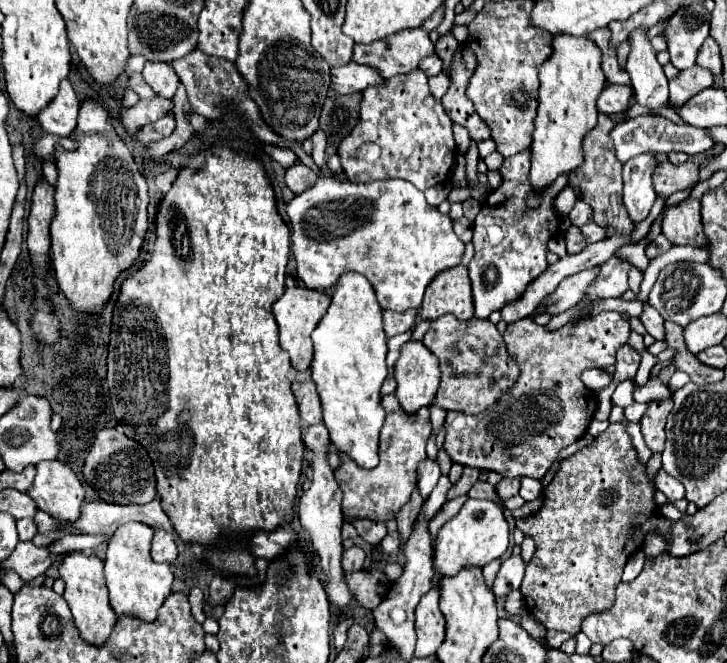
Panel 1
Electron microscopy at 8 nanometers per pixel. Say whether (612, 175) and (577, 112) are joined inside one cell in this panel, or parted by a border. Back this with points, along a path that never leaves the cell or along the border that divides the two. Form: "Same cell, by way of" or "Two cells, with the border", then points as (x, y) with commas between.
Two cells, with the border (569, 174), (583, 163), (583, 140), (588, 131), (591, 131), (597, 125), (599, 113)

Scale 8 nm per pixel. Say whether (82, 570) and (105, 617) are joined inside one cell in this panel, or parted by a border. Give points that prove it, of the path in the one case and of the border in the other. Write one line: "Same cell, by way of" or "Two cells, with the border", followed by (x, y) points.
Same cell, by way of (73, 584), (79, 600), (105, 615)

